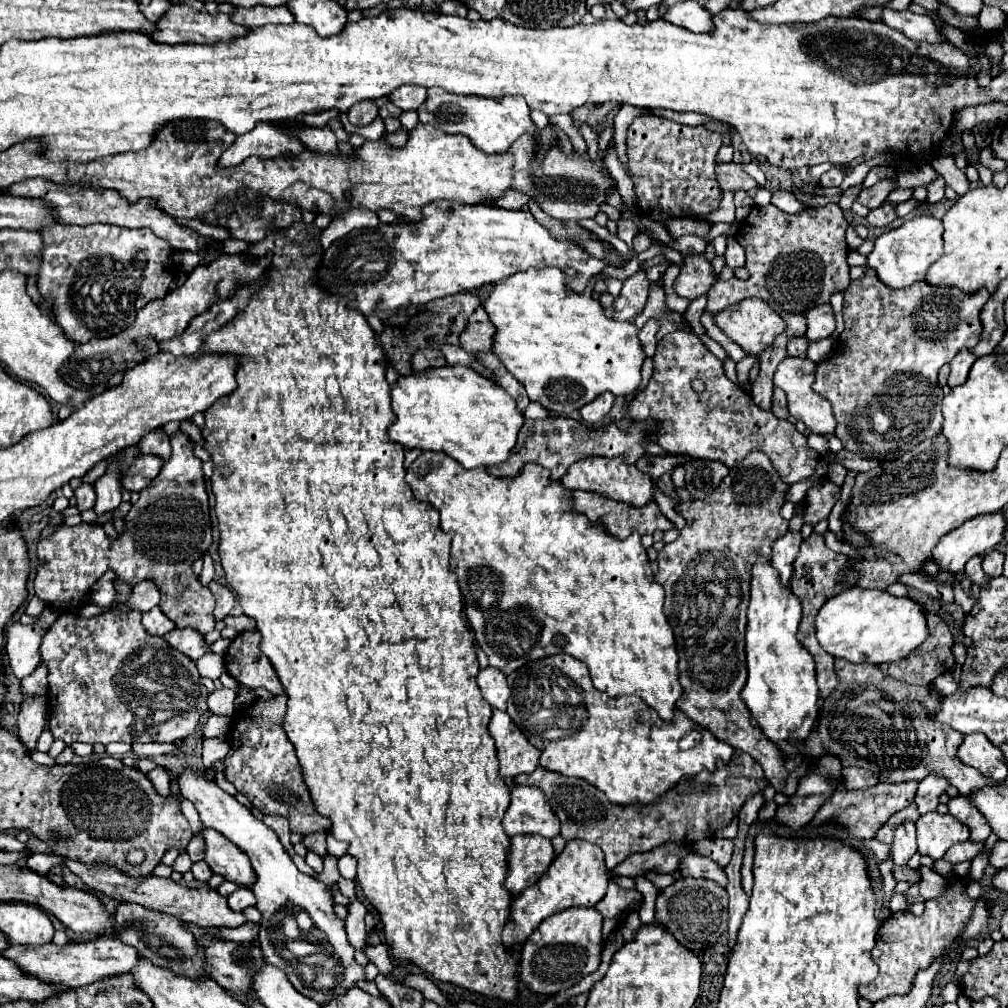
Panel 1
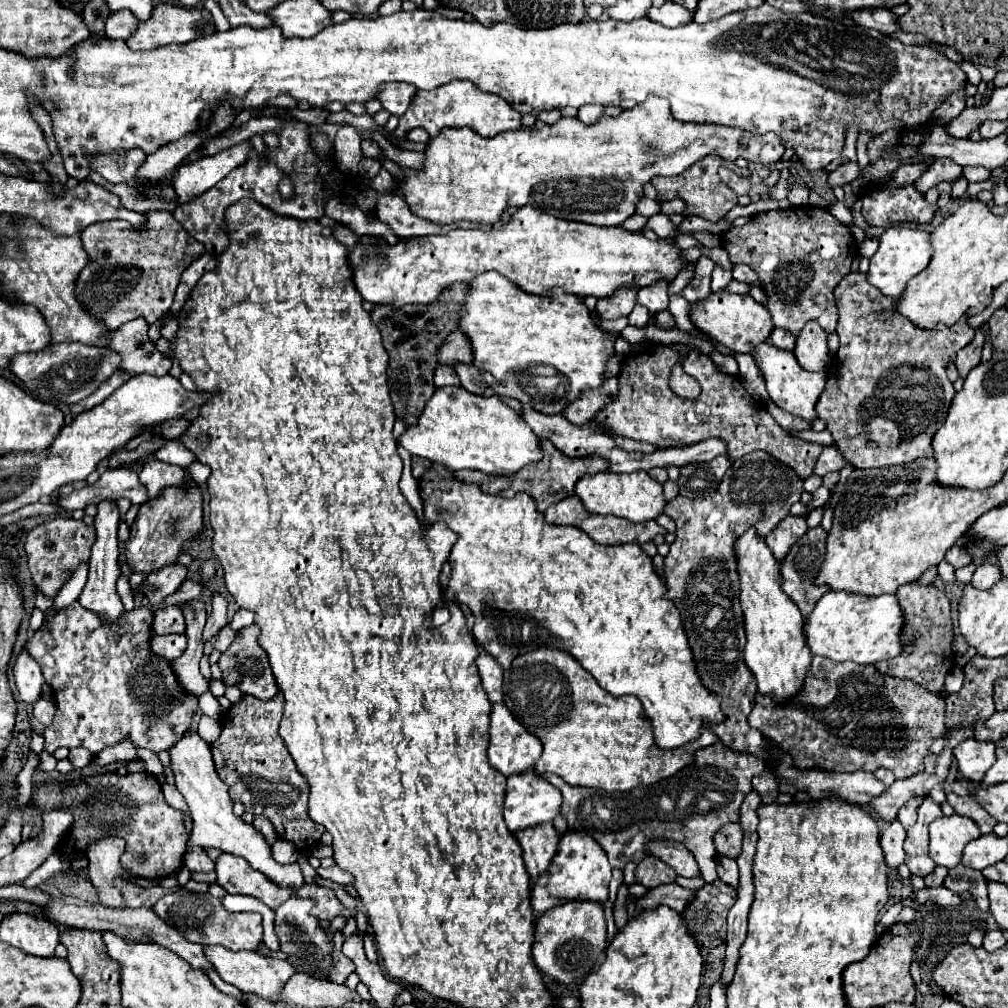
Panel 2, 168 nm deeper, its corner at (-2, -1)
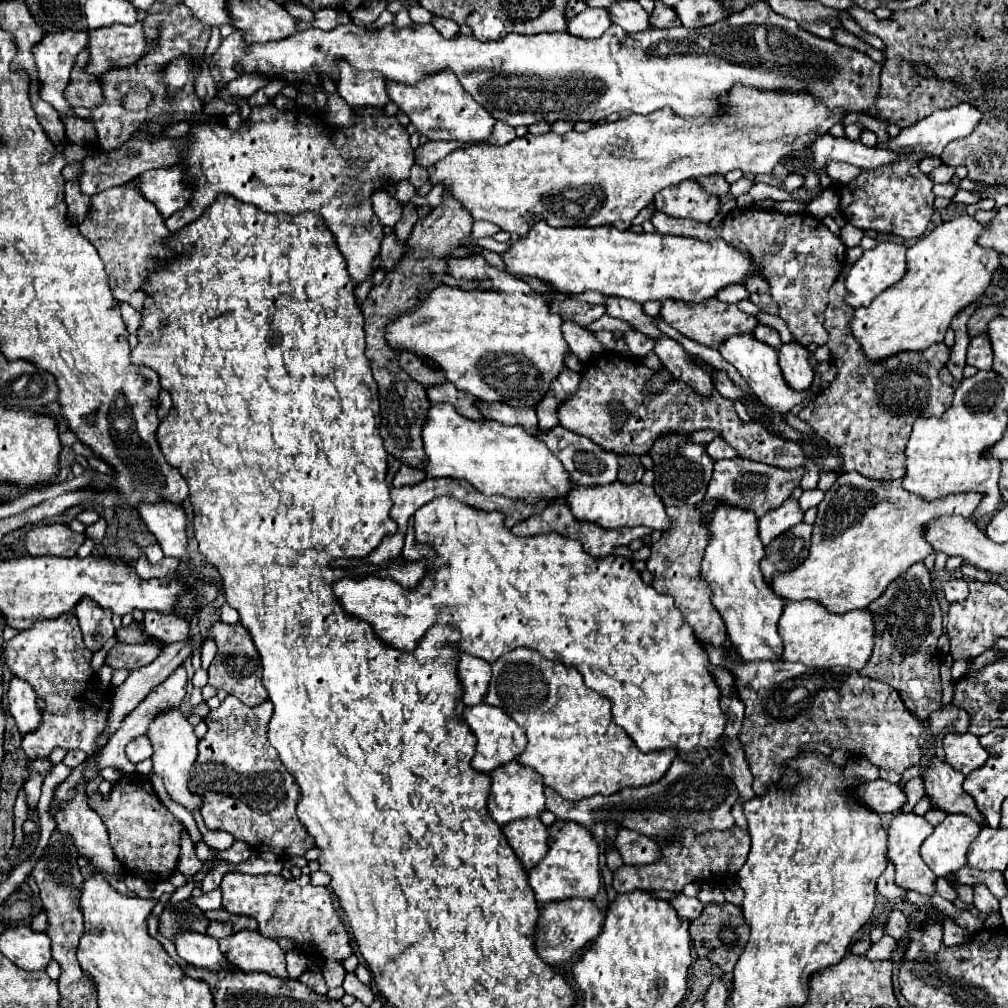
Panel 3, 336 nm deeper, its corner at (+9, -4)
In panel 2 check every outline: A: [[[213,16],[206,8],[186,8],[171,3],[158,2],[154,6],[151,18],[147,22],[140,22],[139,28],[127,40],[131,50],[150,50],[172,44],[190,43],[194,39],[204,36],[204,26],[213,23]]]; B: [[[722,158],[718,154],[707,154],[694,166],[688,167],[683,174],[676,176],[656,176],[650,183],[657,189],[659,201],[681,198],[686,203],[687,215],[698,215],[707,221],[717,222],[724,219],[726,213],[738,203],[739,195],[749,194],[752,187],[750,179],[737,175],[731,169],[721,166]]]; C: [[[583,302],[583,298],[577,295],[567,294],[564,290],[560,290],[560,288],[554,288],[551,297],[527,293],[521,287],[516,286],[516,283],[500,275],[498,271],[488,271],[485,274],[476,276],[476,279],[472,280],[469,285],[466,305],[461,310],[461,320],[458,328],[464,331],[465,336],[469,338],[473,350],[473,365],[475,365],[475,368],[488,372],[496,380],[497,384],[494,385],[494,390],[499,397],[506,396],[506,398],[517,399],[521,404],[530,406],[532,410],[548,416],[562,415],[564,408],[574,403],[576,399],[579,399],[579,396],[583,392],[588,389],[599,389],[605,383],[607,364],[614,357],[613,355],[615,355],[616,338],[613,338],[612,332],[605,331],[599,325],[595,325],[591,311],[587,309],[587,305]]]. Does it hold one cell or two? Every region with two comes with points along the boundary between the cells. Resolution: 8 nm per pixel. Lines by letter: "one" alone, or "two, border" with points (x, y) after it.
A: one
B: two, border (720, 165), (717, 172), (720, 180), (738, 195)
C: one

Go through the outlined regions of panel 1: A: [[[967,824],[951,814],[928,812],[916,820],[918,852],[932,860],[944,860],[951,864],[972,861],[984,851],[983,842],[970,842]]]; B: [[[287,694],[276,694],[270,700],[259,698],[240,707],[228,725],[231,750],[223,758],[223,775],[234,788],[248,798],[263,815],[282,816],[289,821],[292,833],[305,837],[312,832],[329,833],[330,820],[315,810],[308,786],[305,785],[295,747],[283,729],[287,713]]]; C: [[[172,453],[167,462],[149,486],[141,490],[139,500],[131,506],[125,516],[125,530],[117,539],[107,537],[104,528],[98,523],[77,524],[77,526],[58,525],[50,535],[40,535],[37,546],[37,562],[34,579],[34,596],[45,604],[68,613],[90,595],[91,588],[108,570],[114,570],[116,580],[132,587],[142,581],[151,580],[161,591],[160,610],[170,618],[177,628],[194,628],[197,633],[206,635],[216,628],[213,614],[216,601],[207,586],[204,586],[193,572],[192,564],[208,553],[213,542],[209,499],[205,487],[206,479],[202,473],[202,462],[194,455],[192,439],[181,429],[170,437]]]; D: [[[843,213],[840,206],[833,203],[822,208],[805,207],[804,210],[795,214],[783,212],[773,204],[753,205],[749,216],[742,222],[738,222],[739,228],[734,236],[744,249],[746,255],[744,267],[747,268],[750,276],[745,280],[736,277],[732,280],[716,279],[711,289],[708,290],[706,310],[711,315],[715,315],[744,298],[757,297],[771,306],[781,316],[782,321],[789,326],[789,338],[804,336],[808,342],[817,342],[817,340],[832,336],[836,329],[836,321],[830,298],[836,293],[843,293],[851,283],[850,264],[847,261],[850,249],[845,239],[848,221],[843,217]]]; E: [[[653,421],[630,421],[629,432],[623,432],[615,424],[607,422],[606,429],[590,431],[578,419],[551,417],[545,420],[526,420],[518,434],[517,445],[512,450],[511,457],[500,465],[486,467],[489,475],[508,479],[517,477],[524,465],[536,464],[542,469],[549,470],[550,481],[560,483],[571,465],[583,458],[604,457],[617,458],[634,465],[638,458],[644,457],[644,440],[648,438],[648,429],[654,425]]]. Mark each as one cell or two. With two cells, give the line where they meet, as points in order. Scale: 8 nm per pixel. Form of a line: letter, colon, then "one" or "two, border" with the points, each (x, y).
A: two, border (968, 840), (966, 839), (954, 844), (944, 854), (944, 857)
B: one
C: one
D: two, border (829, 303), (815, 305), (805, 315), (804, 335)
E: one

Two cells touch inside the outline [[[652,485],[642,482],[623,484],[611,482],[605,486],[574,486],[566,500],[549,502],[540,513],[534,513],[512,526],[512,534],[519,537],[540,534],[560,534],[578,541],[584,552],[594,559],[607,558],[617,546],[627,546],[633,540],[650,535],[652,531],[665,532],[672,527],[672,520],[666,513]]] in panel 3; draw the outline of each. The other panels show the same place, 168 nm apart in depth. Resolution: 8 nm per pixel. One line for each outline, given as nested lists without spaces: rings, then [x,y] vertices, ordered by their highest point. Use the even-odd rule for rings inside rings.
[[[615,481],[605,486],[574,486],[566,503],[580,522],[592,522],[608,530],[647,527],[651,531],[665,532],[672,527],[672,520],[666,513],[667,507],[653,486],[642,482],[623,484]]]
[[[566,500],[549,502],[549,505],[542,512],[534,513],[530,517],[523,519],[523,521],[512,526],[511,531],[512,534],[519,537],[539,536],[540,534],[550,533],[560,534],[560,536],[580,542],[584,552],[594,559],[607,558],[613,554],[613,550],[617,546],[627,546],[633,540],[637,540],[637,538],[643,539],[643,537],[650,535],[652,532],[647,527],[608,530],[592,522],[580,522],[580,520],[573,516]]]

